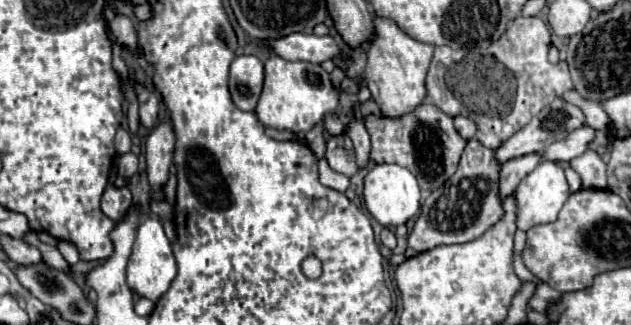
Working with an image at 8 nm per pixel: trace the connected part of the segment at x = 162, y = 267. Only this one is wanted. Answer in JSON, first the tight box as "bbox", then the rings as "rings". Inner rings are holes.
{"bbox":[126,217,176,301],"rings":[[[146,217],[136,233],[136,241],[132,247],[132,255],[128,261],[128,269],[126,269],[126,279],[128,285],[142,297],[150,299],[150,301],[158,301],[162,297],[162,293],[168,291],[172,279],[176,277],[176,261],[172,255],[172,247],[170,241],[162,229],[160,219],[154,217]]]}

